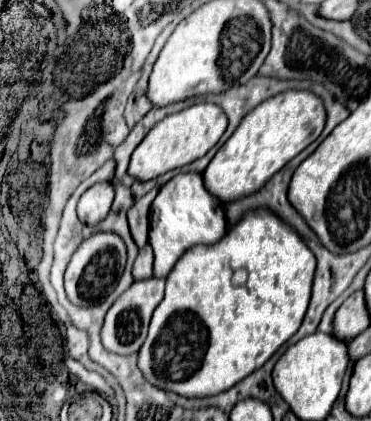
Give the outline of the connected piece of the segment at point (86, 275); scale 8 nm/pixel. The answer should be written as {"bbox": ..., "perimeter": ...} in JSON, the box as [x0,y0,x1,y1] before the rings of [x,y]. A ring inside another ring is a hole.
{"bbox":[64,233,126,307],"perimeter":[[[94,233],[82,245],[76,249],[72,255],[68,269],[64,273],[64,289],[66,297],[78,305],[78,307],[90,307],[106,299],[112,291],[114,285],[118,283],[118,277],[124,271],[126,263],[126,245],[116,233]]]}

